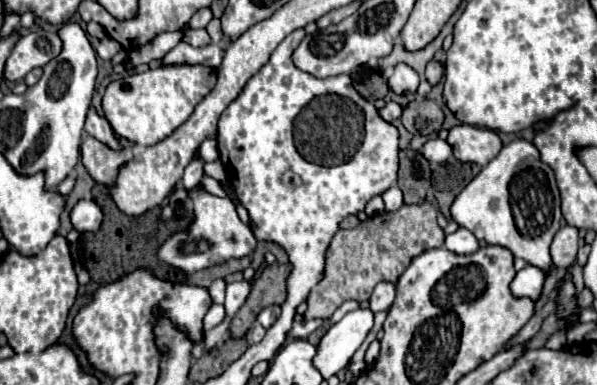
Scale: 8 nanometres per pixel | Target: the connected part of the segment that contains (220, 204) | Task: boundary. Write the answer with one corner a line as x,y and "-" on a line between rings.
201,184
187,190
187,196
193,202
195,218
187,230
171,234
159,246
157,256
161,262
165,262
171,268
181,270
183,274
193,274
209,266
227,262
231,258
241,258
253,252
253,248
257,246
257,238
253,236
249,224
241,222
241,218
235,212
235,204
229,198
213,196

